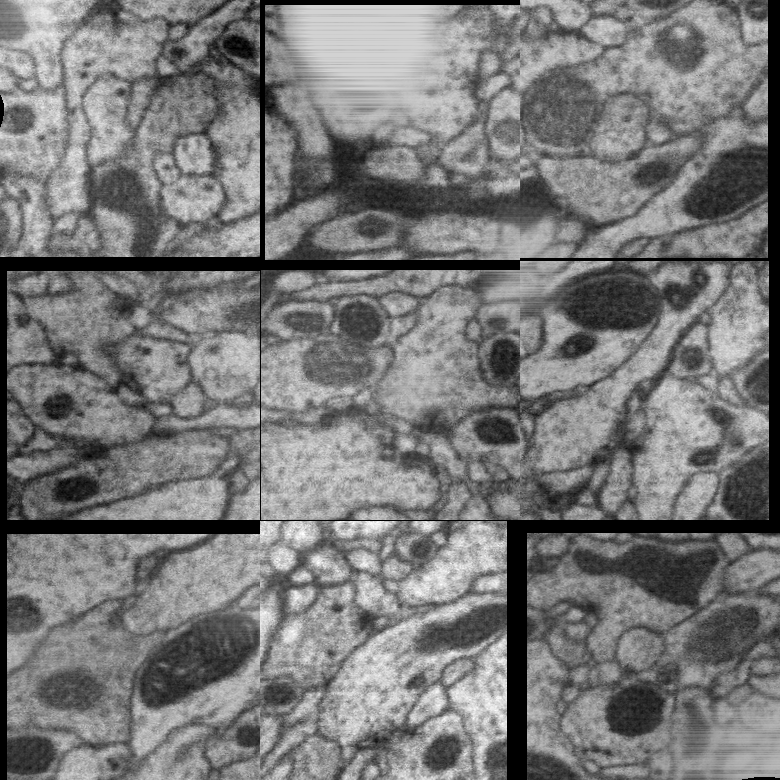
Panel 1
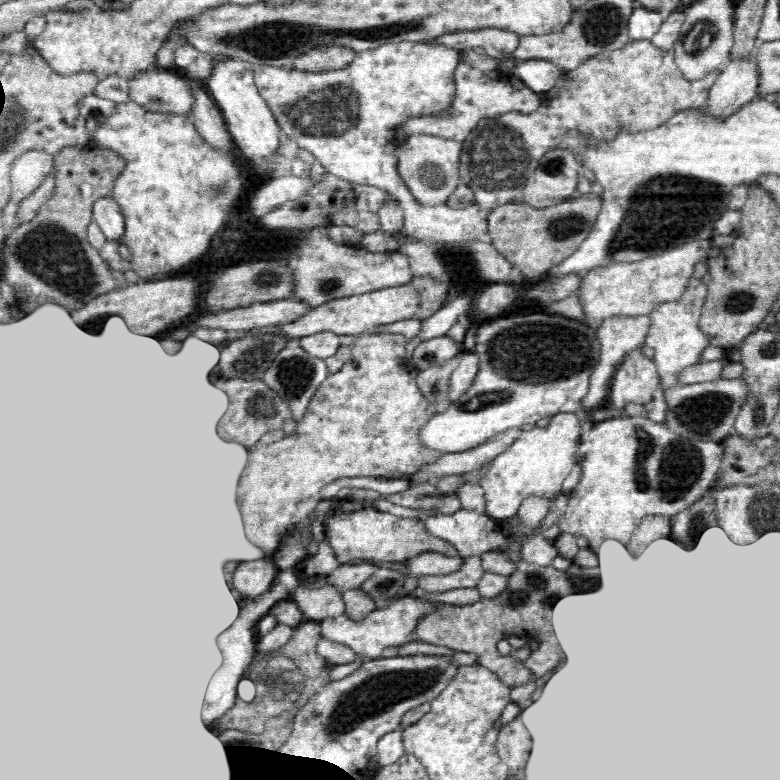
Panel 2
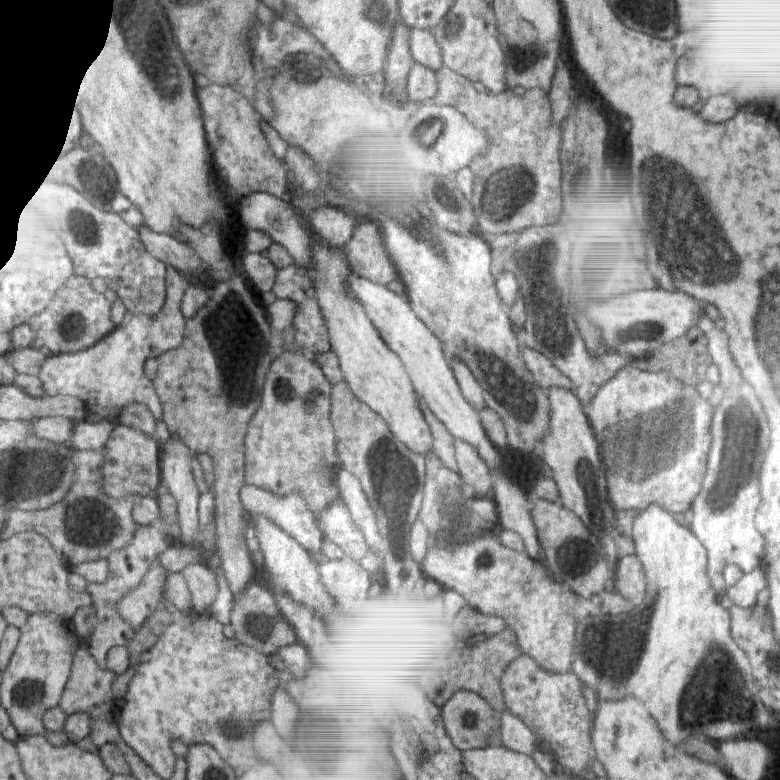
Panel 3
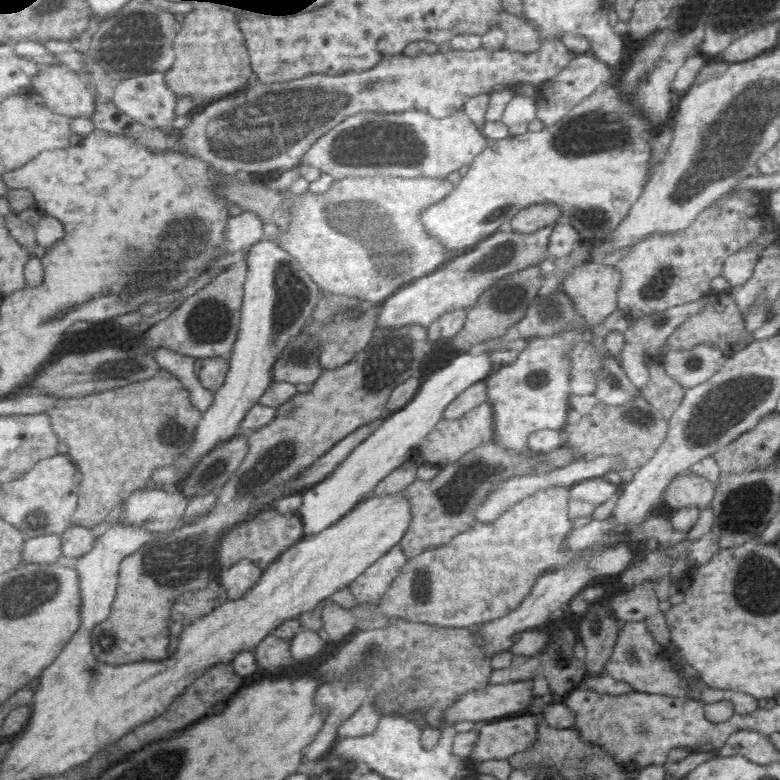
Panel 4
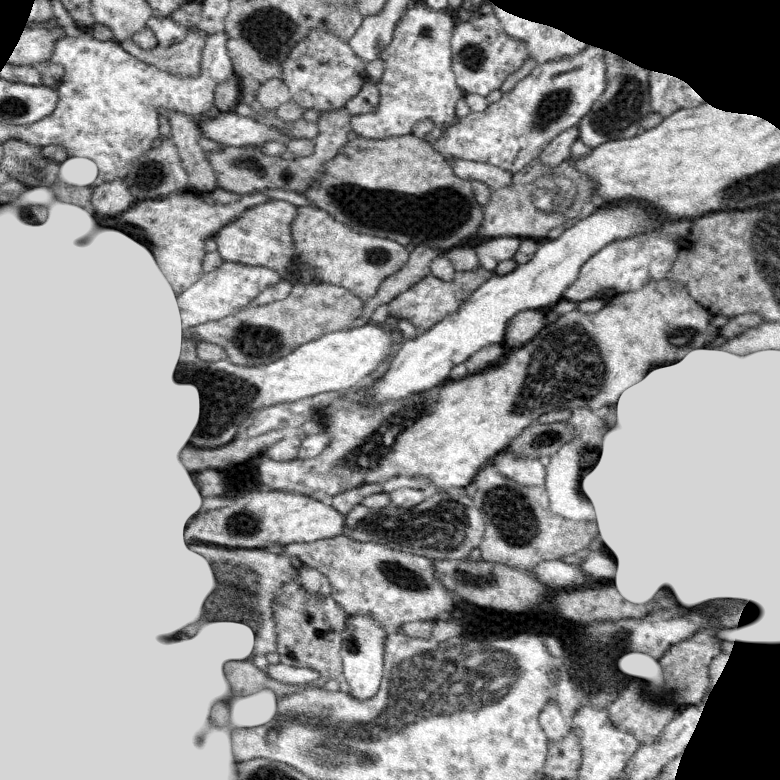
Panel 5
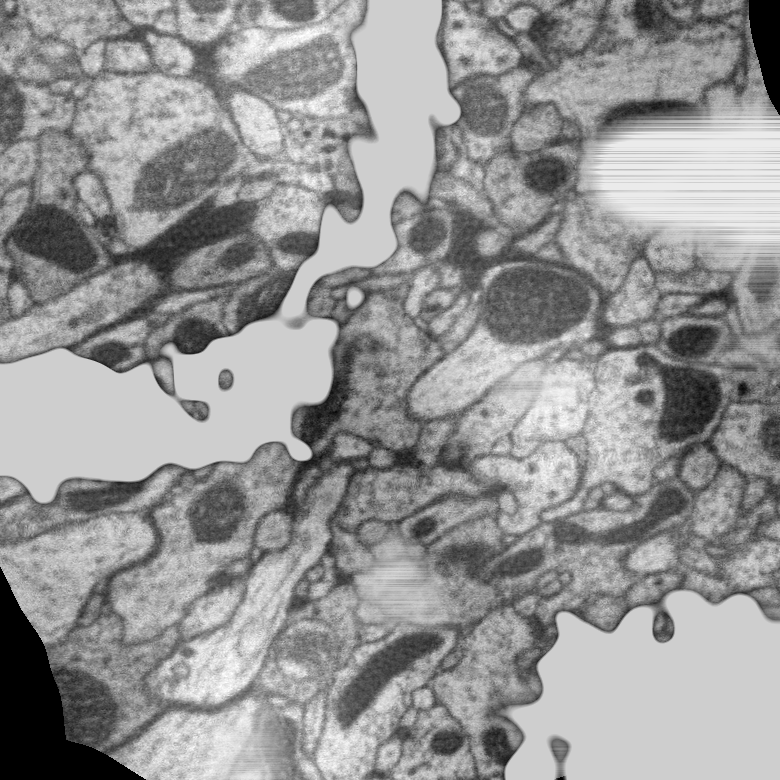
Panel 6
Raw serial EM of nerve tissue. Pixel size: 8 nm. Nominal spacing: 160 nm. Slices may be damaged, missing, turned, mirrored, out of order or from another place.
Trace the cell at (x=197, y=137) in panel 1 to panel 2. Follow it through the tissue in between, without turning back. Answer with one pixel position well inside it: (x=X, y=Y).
(x=107, y=215)

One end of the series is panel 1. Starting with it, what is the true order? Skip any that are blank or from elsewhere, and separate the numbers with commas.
1, 2, 6, 5, 3, 4

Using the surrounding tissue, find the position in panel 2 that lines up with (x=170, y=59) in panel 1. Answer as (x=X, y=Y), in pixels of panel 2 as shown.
(x=92, y=123)

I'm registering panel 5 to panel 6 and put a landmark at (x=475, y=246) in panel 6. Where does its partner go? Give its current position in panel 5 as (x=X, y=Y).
(x=222, y=480)

